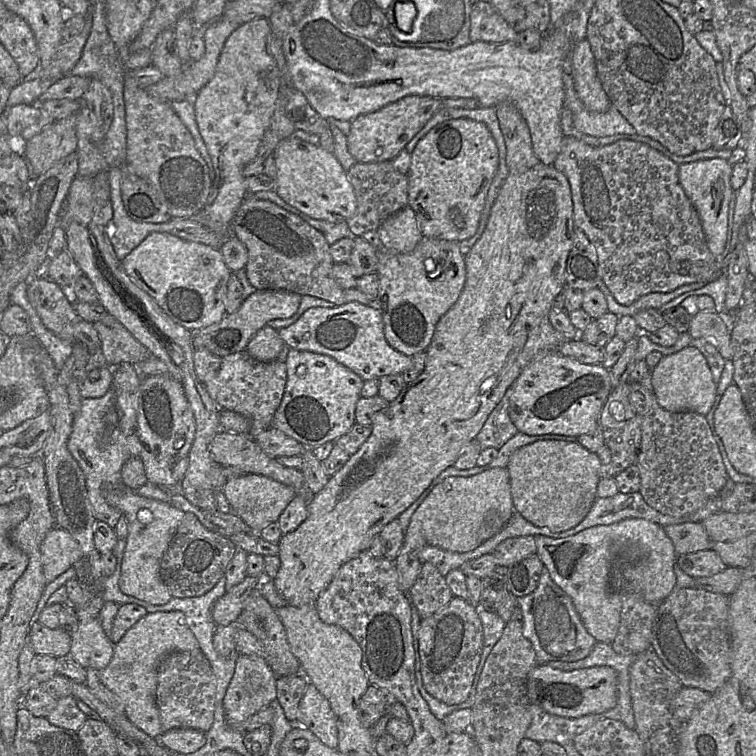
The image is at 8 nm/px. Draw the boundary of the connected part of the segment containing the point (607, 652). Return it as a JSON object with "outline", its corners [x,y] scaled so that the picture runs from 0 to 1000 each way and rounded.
{"outline":[[[790,849],[788,853],[786,854],[784,860],[782,864],[765,874],[759,876],[750,876],[750,874],[729,874],[722,878],[716,878],[716,880],[726,880],[731,884],[743,886],[743,888],[757,888],[757,886],[763,886],[763,885],[774,885],[774,884],[780,884],[786,881],[806,881],[811,884],[817,893],[817,902],[816,902],[816,909],[820,906],[820,897],[827,896],[827,885],[833,886],[833,881],[839,877],[839,874],[843,872],[844,866],[820,866],[815,864],[808,852],[798,851],[798,849]]]}

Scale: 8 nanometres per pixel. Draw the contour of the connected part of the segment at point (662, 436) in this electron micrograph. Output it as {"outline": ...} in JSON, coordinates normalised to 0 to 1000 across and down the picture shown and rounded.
{"outline":[[[861,489],[858,495],[856,495],[852,501],[847,505],[857,519],[860,519],[860,529],[861,529],[861,540],[848,554],[848,586],[847,594],[843,601],[841,616],[845,620],[847,634],[848,634],[848,644],[845,651],[851,656],[853,664],[872,676],[876,680],[890,683],[890,684],[902,684],[910,680],[914,680],[927,671],[930,671],[939,660],[950,657],[954,649],[958,647],[962,640],[963,628],[960,626],[959,615],[956,612],[955,602],[951,595],[951,590],[947,585],[944,573],[938,563],[937,557],[934,556],[931,549],[923,548],[921,545],[885,545],[877,541],[869,532],[868,525],[864,519],[862,505],[861,505]]]}

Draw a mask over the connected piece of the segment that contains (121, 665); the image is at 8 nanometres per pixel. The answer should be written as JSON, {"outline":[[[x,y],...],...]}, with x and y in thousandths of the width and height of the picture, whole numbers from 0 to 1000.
{"outline":[[[241,810],[194,811],[151,853],[146,877],[132,886],[132,899],[160,926],[168,950],[196,974],[205,976],[216,970],[206,931],[210,881],[230,862],[257,860],[266,858]]]}

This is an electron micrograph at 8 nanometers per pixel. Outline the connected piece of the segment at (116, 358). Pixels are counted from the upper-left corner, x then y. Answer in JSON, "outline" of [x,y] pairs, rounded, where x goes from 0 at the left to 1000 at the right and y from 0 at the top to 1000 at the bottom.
{"outline":[[[139,417],[123,430],[131,442],[135,466],[146,485],[160,480],[180,483],[192,478],[198,470],[194,460],[148,417]]]}

